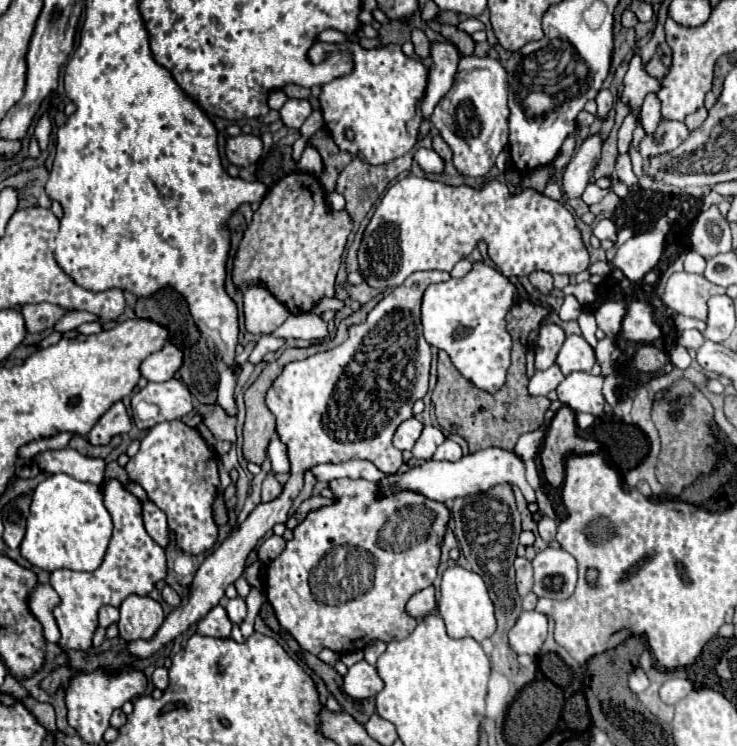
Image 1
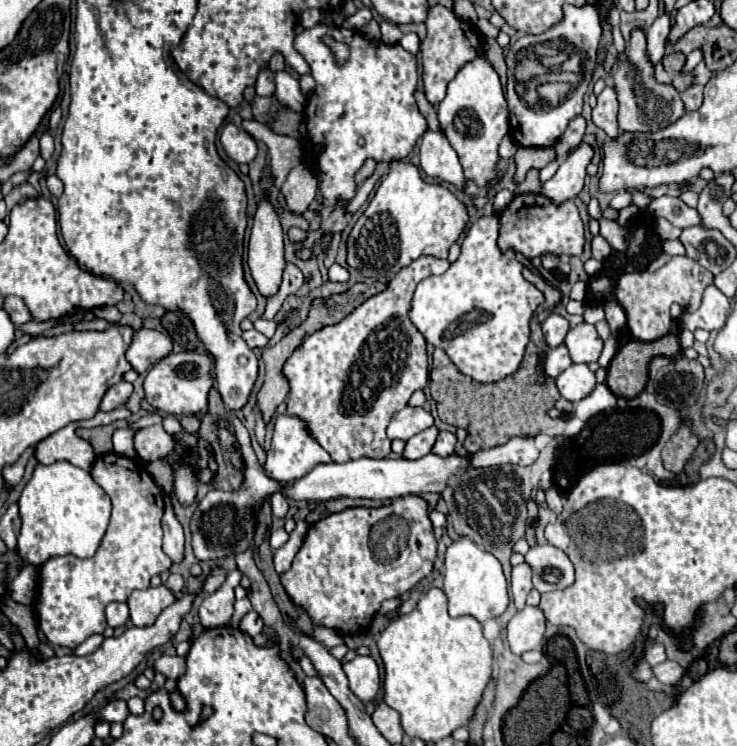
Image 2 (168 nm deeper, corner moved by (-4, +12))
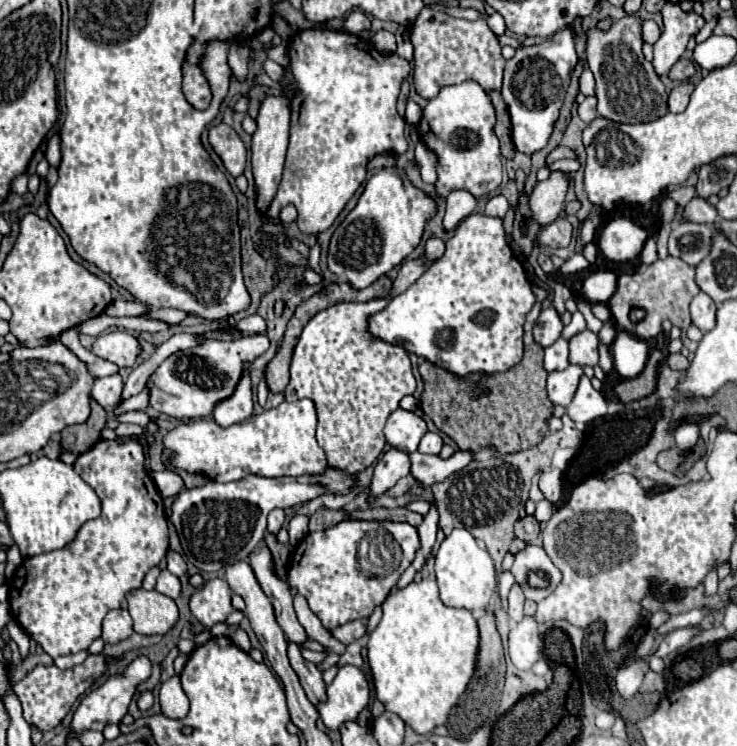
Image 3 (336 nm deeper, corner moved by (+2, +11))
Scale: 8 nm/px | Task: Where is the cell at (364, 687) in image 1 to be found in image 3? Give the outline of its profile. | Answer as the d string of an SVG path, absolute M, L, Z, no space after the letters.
M343 665L333 683L327 685L327 701L317 707L323 723L329 729L339 729L341 723L357 719L359 711L369 703L369 683L363 669Z

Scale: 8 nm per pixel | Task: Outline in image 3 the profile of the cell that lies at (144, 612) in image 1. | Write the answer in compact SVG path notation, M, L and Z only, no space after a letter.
M133 589L127 593L127 603L129 615L133 617L133 629L143 635L167 633L179 617L175 601L157 591Z

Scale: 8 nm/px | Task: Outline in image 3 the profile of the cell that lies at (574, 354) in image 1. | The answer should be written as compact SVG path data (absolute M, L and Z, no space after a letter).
M581 331L569 339L569 363L591 365L599 363L597 355L597 337L591 331Z

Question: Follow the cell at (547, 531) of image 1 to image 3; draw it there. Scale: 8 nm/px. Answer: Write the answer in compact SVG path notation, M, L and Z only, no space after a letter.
M559 471L541 473L539 489L551 505L557 505L561 501L561 473Z

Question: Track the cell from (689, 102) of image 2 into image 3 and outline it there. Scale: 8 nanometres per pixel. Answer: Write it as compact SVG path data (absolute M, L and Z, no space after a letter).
M689 81L679 83L671 93L669 93L669 111L671 113L683 113L689 105L689 97L693 93L693 85Z

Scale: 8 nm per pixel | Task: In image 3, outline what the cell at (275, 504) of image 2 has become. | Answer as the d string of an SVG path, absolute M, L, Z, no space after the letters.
M273 509L271 513L269 513L269 527L267 527L267 531L269 533L273 533L273 535L277 535L277 531L283 527L283 523L285 523L285 513L281 511L281 509Z

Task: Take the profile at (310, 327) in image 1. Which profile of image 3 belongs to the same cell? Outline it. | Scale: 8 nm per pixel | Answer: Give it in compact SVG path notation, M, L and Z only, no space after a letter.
M249 315L249 317L241 319L235 327L241 329L243 333L251 333L251 335L255 335L255 333L265 333L267 323L265 323L265 319L263 319L261 315Z

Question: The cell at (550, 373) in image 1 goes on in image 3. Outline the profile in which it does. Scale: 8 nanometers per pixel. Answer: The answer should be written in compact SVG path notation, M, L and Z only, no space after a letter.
M559 337L553 345L549 345L545 349L545 371L551 373L551 371L561 371L569 365L567 361L567 339L565 337Z

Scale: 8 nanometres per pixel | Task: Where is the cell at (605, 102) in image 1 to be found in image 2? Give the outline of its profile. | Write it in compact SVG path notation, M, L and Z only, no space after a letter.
M607 86L599 96L597 96L597 106L593 108L591 116L593 116L593 124L601 130L607 132L609 138L617 138L619 136L619 126L617 126L617 94L613 90L613 86Z

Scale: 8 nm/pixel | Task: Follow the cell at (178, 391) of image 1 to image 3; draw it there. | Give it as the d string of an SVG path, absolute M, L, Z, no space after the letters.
M243 335L235 341L207 339L199 347L175 353L149 377L149 405L175 419L201 419L213 413L213 405L233 393L249 363L269 349L267 335Z

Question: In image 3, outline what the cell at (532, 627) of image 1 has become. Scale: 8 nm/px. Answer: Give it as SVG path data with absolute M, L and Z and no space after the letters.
M523 617L509 631L509 657L517 669L531 669L535 661L543 657L543 640L537 621L533 617Z

